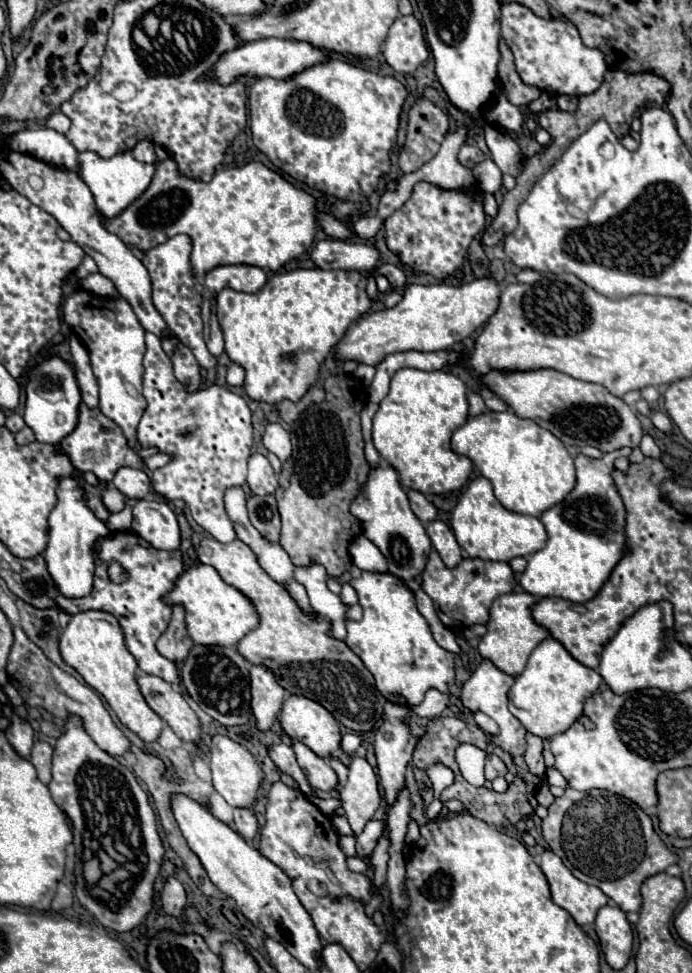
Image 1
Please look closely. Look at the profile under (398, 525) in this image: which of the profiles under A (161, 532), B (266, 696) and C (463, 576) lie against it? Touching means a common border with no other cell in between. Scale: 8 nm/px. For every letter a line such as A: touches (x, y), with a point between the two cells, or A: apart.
A: apart
B: apart
C: touches (426, 562)

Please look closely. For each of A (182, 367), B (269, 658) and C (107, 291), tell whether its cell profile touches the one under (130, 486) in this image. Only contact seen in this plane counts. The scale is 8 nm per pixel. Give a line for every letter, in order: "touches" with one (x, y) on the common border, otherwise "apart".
A: apart
B: apart
C: apart

